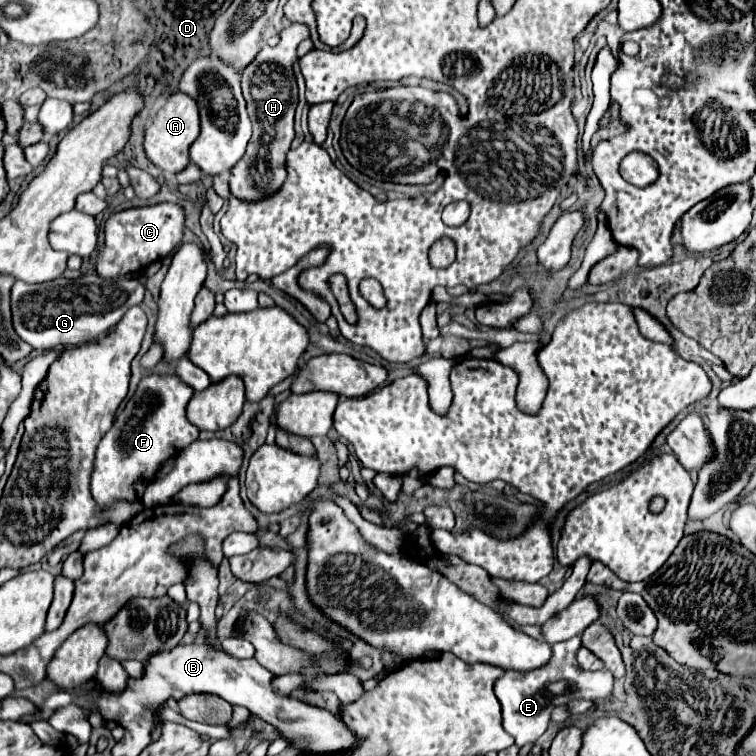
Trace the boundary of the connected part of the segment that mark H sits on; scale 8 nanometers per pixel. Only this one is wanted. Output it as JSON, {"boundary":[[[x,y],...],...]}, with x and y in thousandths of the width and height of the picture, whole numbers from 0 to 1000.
{"boundary":[[[384,33],[373,38],[365,62],[347,62],[339,81],[320,97],[320,123],[328,136],[328,152],[336,165],[336,179],[323,208],[304,226],[304,253],[317,266],[347,266],[365,255],[378,239],[378,202],[389,184],[389,147],[394,139],[394,115],[389,102],[392,62],[407,52],[405,33]]]}

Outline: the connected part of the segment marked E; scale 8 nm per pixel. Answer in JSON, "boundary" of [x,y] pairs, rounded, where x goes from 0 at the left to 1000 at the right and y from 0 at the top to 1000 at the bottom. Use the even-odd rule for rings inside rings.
{"boundary":[[[757,843],[754,848],[733,851],[730,869],[722,880],[704,888],[677,888],[669,885],[667,893],[653,903],[653,917],[664,933],[667,964],[680,975],[685,988],[706,983],[722,964],[728,954],[728,943],[738,933],[749,933],[757,925],[802,925],[810,917],[812,896],[804,885],[796,888],[772,888],[765,882],[762,864],[767,858],[767,843]]]}

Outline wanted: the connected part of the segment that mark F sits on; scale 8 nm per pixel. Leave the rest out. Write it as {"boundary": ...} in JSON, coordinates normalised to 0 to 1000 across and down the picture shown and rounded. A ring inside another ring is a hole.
{"boundary":[[[198,493],[185,504],[180,520],[169,528],[164,544],[153,552],[148,567],[135,578],[127,594],[119,649],[135,676],[148,673],[156,663],[185,663],[193,644],[206,634],[214,610],[233,604],[246,589],[262,581],[265,567],[246,554],[246,536],[254,522],[257,515],[233,493]]]}

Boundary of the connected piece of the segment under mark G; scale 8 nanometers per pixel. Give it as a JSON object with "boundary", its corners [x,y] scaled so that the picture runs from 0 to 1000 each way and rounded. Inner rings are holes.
{"boundary":[[[108,364],[103,369],[77,366],[50,377],[21,372],[16,382],[16,425],[21,440],[48,464],[66,464],[85,456],[108,456],[146,440],[164,414],[185,403],[188,396],[190,377],[180,366],[135,369],[130,364]]]}

